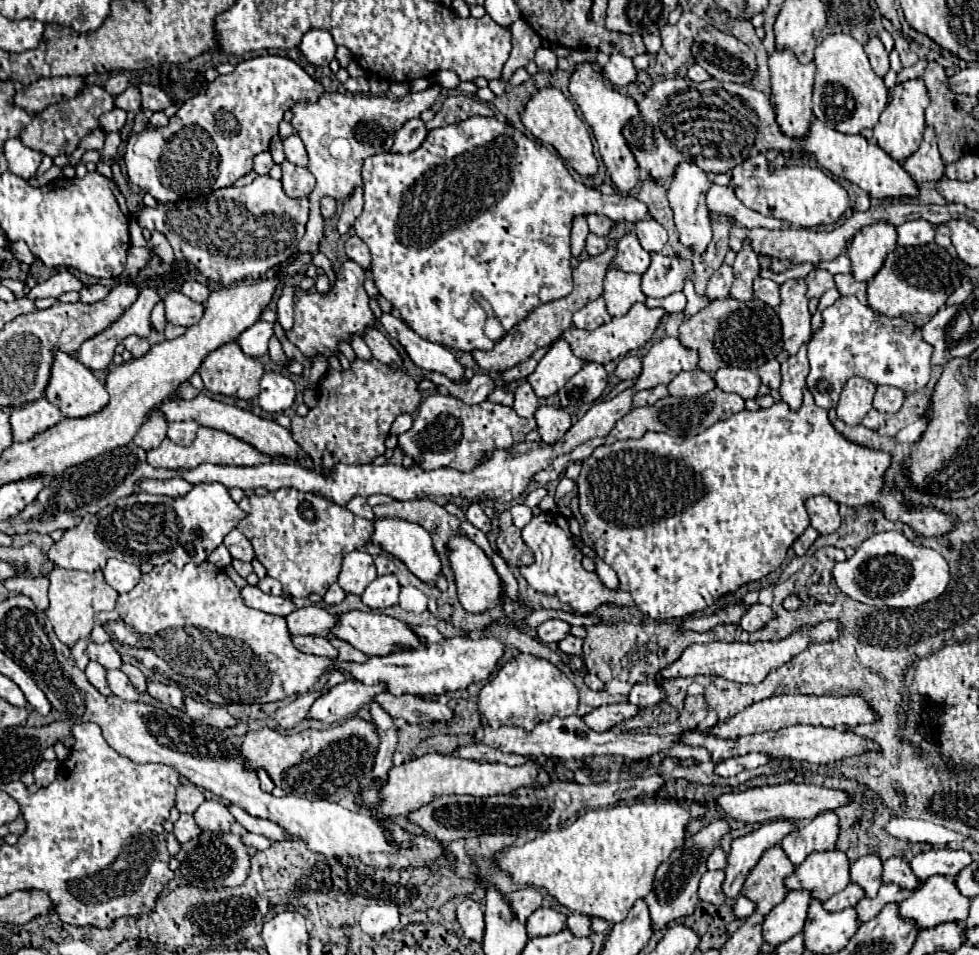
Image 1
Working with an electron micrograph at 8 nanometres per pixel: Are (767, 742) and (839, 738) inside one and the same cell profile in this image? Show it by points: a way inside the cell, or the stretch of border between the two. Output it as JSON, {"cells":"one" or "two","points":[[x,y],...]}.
{"cells":"one","points":[[792,741]]}

